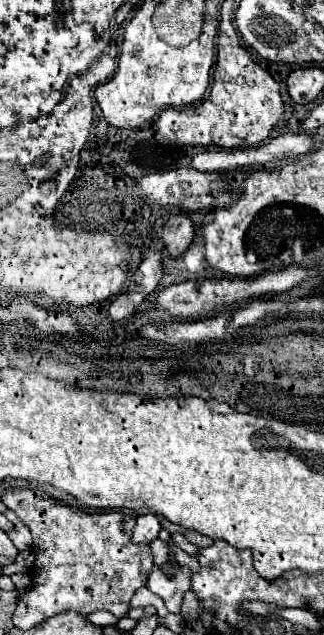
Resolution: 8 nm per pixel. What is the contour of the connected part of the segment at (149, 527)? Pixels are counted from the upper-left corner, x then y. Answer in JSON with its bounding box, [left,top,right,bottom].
[131,514,161,544]

